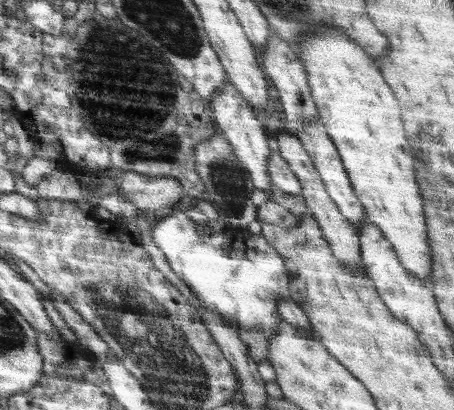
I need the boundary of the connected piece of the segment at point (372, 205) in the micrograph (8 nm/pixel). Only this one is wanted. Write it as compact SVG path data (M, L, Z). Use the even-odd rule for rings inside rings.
M318 32L316 36L310 36L306 42L300 38L295 52L307 67L311 94L319 109L318 120L333 140L335 147L338 148L355 193L362 200L364 210L367 211L366 218L370 218L372 224L378 226L384 238L392 244L392 250L396 252L398 262L416 278L425 283L429 282L434 268L432 266L434 259L431 255L430 238L426 233L424 200L416 184L416 176L414 176L416 158L412 156L412 148L406 138L406 130L402 126L402 118L400 118L402 114L394 98L394 92L382 80L380 70L368 58L368 54L338 32Z

